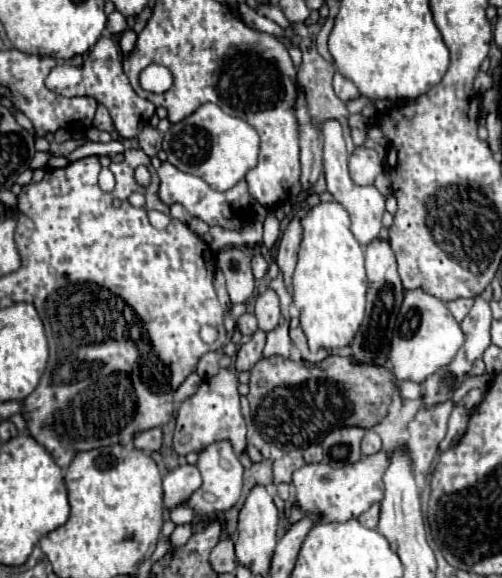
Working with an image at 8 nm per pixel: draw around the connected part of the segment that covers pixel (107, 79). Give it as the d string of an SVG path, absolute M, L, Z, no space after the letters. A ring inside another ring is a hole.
M101 36L99 42L93 46L93 50L85 58L83 66L67 66L67 64L55 66L45 80L45 86L61 96L67 96L67 98L75 98L75 96L95 98L99 104L103 104L109 110L113 124L115 124L115 130L125 140L137 138L139 130L155 114L155 106L149 100L143 100L133 92L127 76L121 70L121 52L115 46L115 42L111 38L105 38L105 36Z

